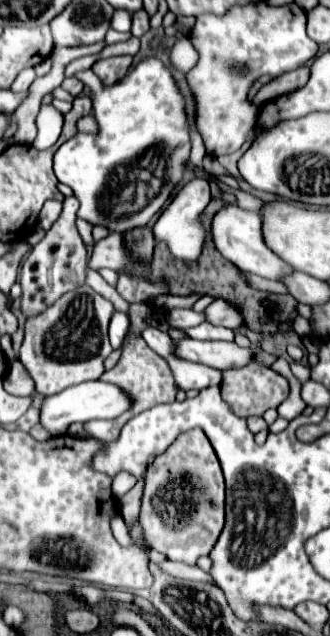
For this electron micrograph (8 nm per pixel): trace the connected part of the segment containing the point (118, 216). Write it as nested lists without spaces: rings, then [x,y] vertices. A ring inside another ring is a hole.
[[[149,57],[147,61],[139,63],[127,77],[111,87],[105,87],[91,69],[78,72],[75,77],[93,93],[91,99],[95,107],[95,119],[99,123],[99,133],[77,133],[69,141],[65,141],[55,153],[55,175],[61,183],[69,185],[79,199],[81,207],[77,215],[81,219],[93,225],[103,225],[109,231],[117,233],[143,227],[165,205],[173,187],[185,175],[191,139],[187,115],[183,109],[183,95],[179,93],[171,71],[157,57]]]

